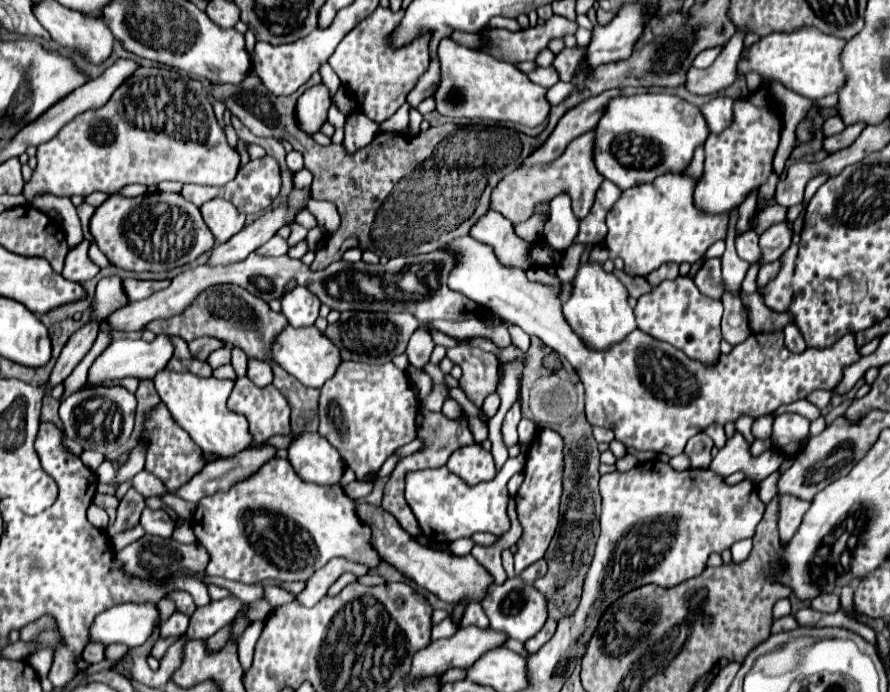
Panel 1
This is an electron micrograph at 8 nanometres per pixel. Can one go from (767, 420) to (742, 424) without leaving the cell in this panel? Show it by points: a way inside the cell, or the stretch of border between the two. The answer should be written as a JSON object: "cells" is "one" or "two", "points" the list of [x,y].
{"cells":"two","points":[[755,419],[752,424],[751,432],[754,438],[756,439]]}

